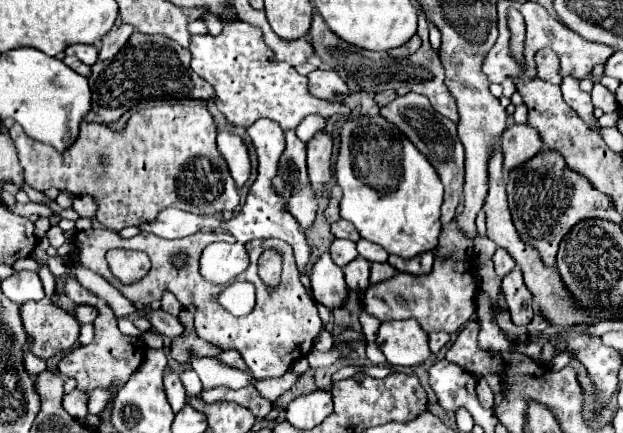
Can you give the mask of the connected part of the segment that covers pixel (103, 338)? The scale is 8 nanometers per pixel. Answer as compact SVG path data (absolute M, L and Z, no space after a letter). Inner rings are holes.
M74 274L68 276L66 284L64 284L64 294L68 298L72 298L76 304L90 304L94 308L98 308L98 318L94 320L94 328L96 328L96 336L88 346L76 346L72 352L68 352L58 368L62 374L76 378L78 382L78 390L94 390L94 388L114 388L114 394L128 382L128 378L132 376L132 372L142 364L144 360L144 352L146 352L146 344L142 342L142 338L132 338L126 336L118 330L116 324L116 316L114 312L108 308L108 304L104 300L100 300L98 296L90 294L88 290L84 290L78 280L74 278Z

